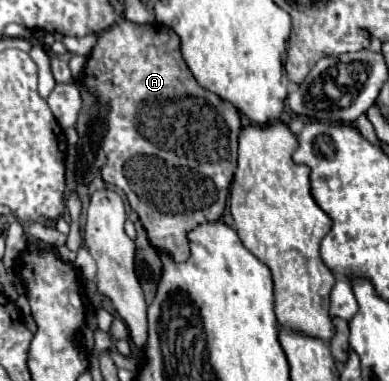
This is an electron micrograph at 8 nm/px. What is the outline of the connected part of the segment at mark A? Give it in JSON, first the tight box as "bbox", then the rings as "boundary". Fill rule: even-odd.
{"bbox":[81,19,241,261],"boundary":[[[121,19],[117,21],[113,27],[105,29],[101,35],[99,35],[99,41],[97,45],[93,47],[89,59],[87,59],[87,65],[85,65],[85,71],[83,71],[83,77],[81,81],[93,91],[93,73],[103,73],[103,89],[101,93],[105,97],[109,97],[109,129],[107,129],[107,135],[103,139],[103,151],[107,155],[107,163],[103,165],[101,169],[101,177],[107,185],[111,187],[117,187],[121,189],[125,195],[127,195],[127,201],[129,205],[137,211],[139,215],[139,221],[143,223],[145,231],[147,231],[147,237],[151,241],[151,245],[159,251],[159,253],[167,253],[173,257],[173,261],[187,261],[189,259],[189,231],[203,225],[203,223],[215,223],[223,217],[225,213],[225,203],[227,203],[227,195],[229,195],[229,185],[233,181],[233,173],[237,169],[237,147],[239,147],[239,133],[241,133],[241,117],[239,117],[239,111],[229,103],[229,101],[223,101],[221,97],[217,97],[215,93],[203,89],[195,77],[191,75],[191,71],[187,69],[183,57],[181,57],[181,51],[179,51],[179,37],[173,29],[165,27],[165,25],[137,25],[137,23],[131,23],[127,19]]]}

